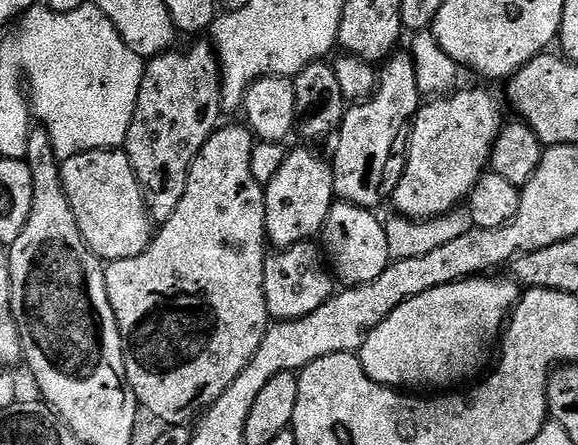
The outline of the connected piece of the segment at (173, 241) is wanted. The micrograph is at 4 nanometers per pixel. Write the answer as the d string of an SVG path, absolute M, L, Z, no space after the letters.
M246 125L240 127L220 126L205 141L205 145L195 155L189 169L189 177L185 185L185 193L181 201L177 201L177 209L154 232L151 244L145 253L137 253L137 257L128 259L113 259L105 267L105 289L109 293L109 305L113 305L113 313L117 317L117 325L123 342L123 364L125 365L127 385L133 389L135 398L139 400L140 408L151 415L156 415L163 425L187 425L196 417L202 416L208 407L212 407L237 381L237 373L253 361L253 353L261 345L263 335L269 326L269 316L265 305L265 289L263 288L263 265L267 262L269 254L265 244L268 242L267 226L265 225L265 197L267 192L264 184L258 183L253 177L251 168L251 154L257 140L251 133L251 128Z

